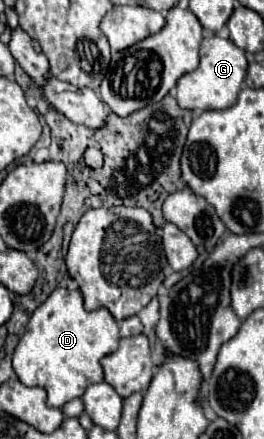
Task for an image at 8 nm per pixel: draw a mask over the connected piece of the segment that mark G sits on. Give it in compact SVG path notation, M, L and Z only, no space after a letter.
M208 35L202 39L202 45L200 45L198 69L180 77L176 85L176 101L182 109L190 109L190 111L210 111L210 109L232 107L238 99L238 93L244 87L246 71L248 71L248 59L240 47L236 47L230 39Z

